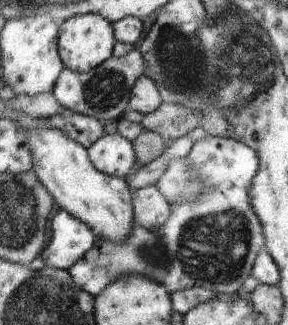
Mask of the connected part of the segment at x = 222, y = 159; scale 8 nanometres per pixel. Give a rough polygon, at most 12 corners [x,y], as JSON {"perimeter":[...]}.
{"perimeter":[[209,134],[186,159],[204,189],[134,220],[67,270],[97,297],[132,274],[169,294],[241,292],[262,225],[260,159]]}

